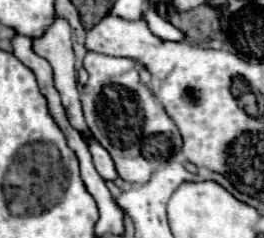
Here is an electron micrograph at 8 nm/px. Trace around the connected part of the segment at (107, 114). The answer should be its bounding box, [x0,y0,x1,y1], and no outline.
[81,52,181,184]

